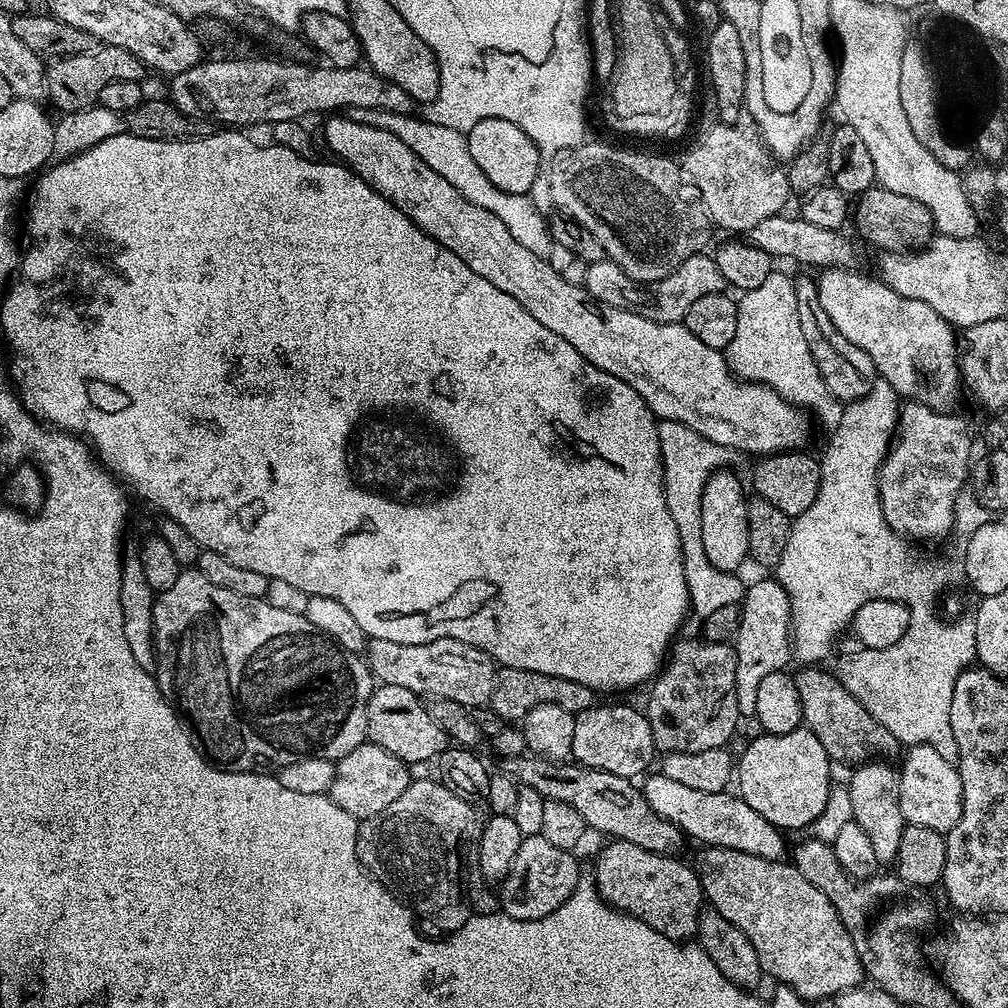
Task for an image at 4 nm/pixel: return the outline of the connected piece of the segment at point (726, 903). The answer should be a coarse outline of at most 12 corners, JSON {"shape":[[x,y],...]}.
{"shape":[[699,849],[704,899],[806,1001],[866,973],[795,864]]}

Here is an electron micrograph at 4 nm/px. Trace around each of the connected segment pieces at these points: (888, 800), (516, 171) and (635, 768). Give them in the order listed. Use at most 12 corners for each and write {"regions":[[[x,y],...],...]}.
{"regions":[[[888,762],[851,769],[851,819],[891,865],[905,822]],[[482,118],[466,133],[482,174],[528,194],[539,147],[514,122]],[[597,703],[575,713],[571,759],[643,777],[658,749],[647,715]]]}

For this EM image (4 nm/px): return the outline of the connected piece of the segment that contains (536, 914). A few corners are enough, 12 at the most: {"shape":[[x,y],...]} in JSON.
{"shape":[[526,836],[499,885],[499,911],[537,920],[574,894],[569,849]]}

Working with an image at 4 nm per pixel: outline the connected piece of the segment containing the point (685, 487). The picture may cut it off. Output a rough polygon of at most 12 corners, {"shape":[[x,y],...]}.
{"shape":[[662,420],[664,497],[678,526],[690,612],[714,614],[716,567],[702,544],[702,490],[730,457]]}

